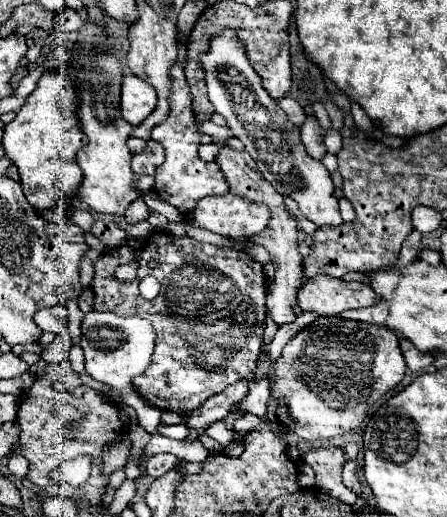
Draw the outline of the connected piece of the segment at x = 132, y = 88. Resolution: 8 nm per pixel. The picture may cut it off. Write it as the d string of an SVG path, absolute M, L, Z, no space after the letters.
M127 75L121 87L121 115L127 123L139 125L157 107L155 87L135 75Z

